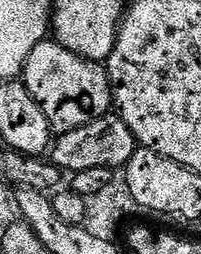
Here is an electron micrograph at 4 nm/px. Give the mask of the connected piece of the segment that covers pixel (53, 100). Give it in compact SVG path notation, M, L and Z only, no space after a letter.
M47 37L28 53L20 79L28 93L32 93L36 105L40 105L44 117L48 117L48 125L55 136L72 133L72 129L80 129L80 125L111 114L112 88L105 66L64 49L53 38Z

